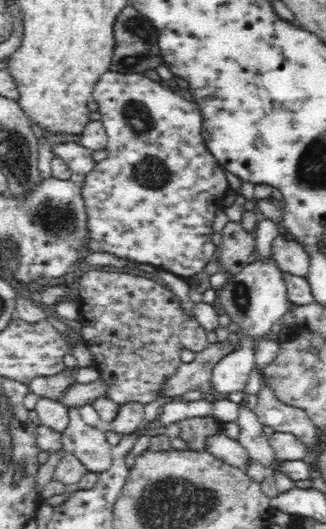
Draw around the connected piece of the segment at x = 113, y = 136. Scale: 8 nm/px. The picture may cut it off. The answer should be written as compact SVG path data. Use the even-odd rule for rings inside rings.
M106 72L96 84L92 93L93 107L100 112L103 128L107 132L107 150L108 155L101 161L94 162L94 168L89 173L84 174L84 180L80 190L82 192L82 201L84 201L85 210L87 212L87 222L89 222L88 230L90 236L97 246L104 253L113 254L116 257L127 259L136 262L146 262L154 264L158 269L170 271L180 277L200 278L201 270L204 267L212 254L214 254L214 245L217 242L212 242L212 222L214 216L220 208L220 200L224 198L226 190L228 190L228 181L222 169L218 166L218 161L215 160L214 155L210 154L207 146L204 144L202 138L202 113L193 100L188 102L186 94L181 90L172 90L164 88L162 84L150 80L143 74L120 74L118 72Z

